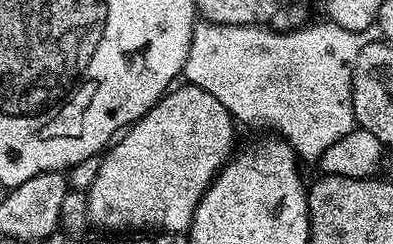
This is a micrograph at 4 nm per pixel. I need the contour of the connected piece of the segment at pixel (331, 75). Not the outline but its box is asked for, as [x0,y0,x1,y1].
[183,20,365,163]

